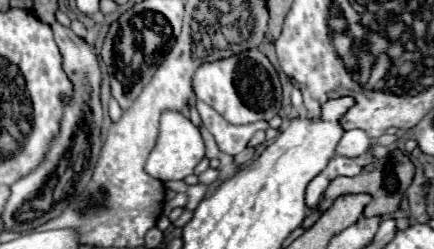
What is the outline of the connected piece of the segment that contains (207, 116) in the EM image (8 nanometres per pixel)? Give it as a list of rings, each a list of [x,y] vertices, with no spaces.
[[[196,100],[196,110],[204,122],[204,128],[214,136],[218,148],[226,154],[240,154],[258,130],[268,128],[268,122],[264,122],[264,120],[246,124],[246,126],[234,126],[234,124],[226,122],[214,108],[210,108],[202,100]]]

